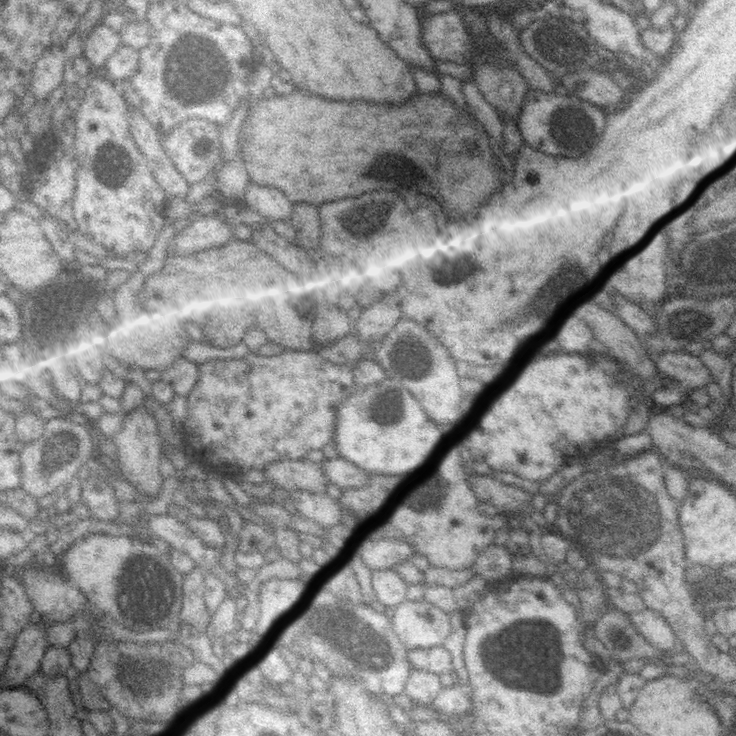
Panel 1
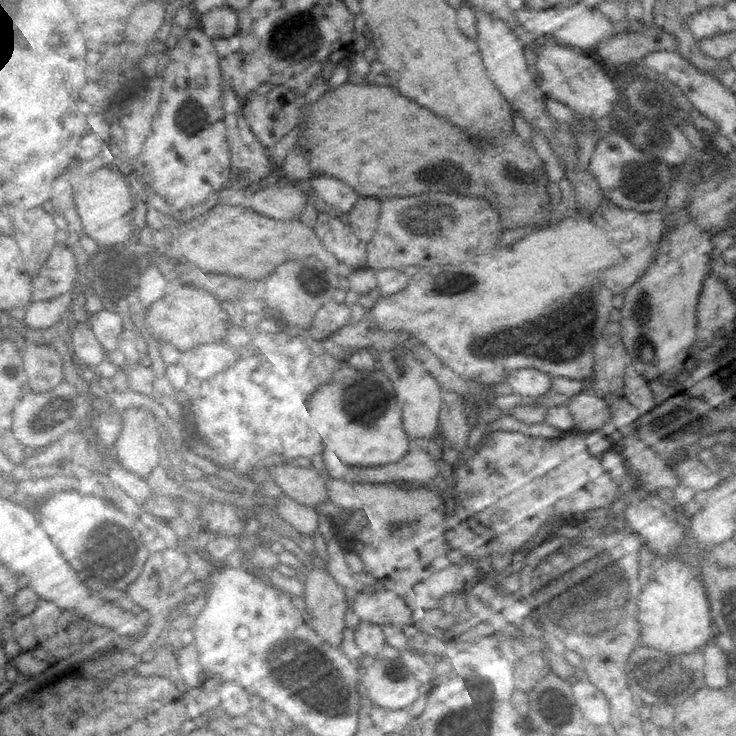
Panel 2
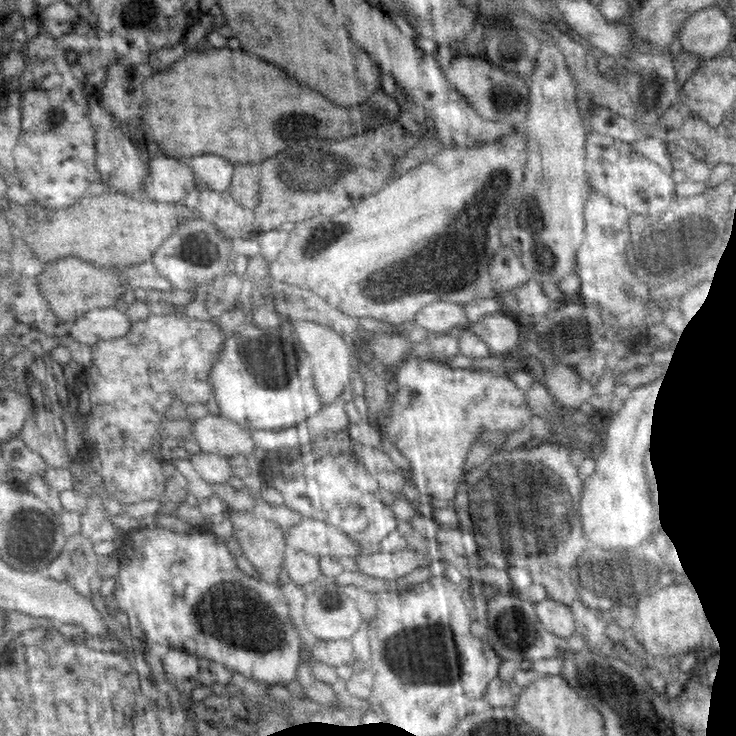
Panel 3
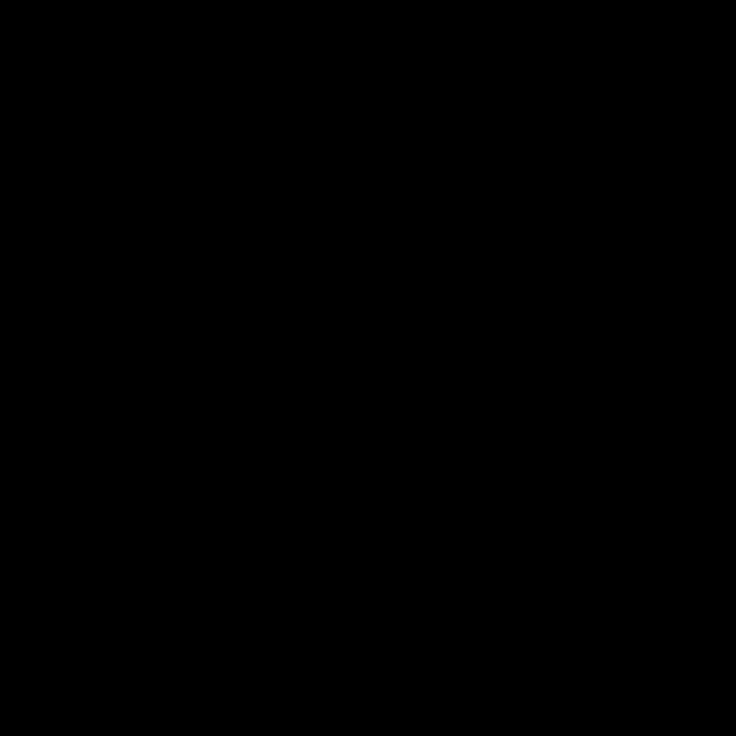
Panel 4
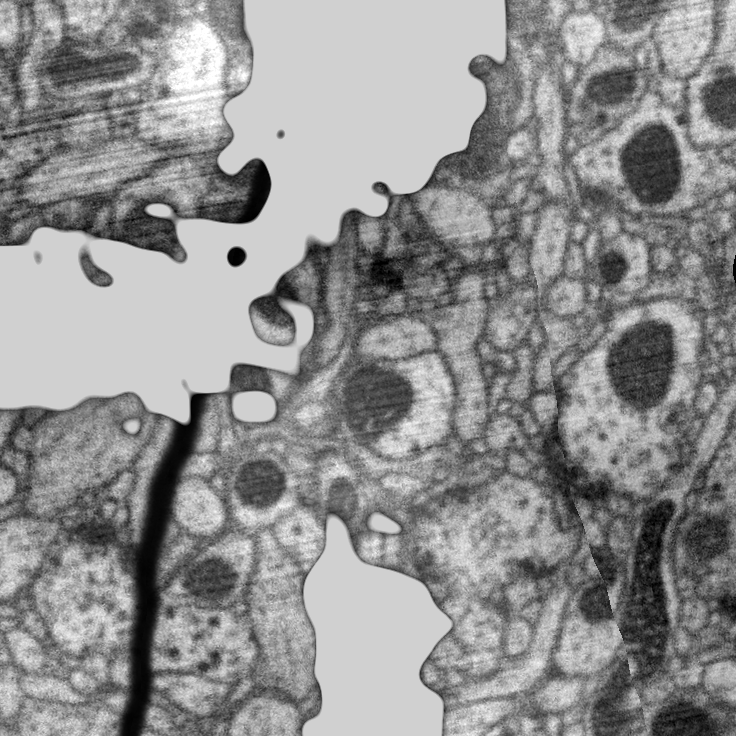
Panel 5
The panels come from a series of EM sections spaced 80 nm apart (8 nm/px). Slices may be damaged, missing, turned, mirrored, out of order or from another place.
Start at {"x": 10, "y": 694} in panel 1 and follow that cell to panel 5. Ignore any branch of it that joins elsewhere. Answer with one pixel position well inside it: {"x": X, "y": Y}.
{"x": 727, "y": 679}

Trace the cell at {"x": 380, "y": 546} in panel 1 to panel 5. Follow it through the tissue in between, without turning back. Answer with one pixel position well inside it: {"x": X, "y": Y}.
{"x": 547, "y": 251}

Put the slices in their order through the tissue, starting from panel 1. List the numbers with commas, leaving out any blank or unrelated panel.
1, 2, 3, 5

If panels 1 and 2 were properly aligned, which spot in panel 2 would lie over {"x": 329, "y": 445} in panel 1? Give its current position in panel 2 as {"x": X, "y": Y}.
{"x": 323, "y": 456}

